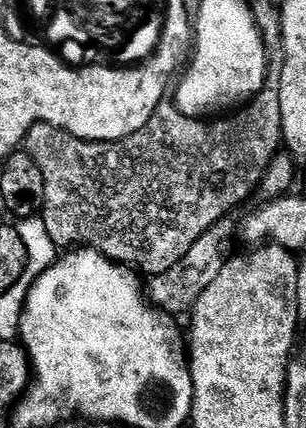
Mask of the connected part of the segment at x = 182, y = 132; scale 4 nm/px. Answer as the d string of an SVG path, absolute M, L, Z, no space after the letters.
M268 74L263 91L256 94L250 102L235 113L220 117L223 118L220 122L200 120L179 113L170 101L165 100L155 109L154 116L147 121L145 128L133 132L128 138L121 139L120 142L87 142L83 138L73 136L61 128L50 126L44 122L39 122L33 128L29 128L25 149L27 155L34 160L37 168L41 170L41 176L45 176L45 200L43 201L41 217L45 228L49 228L49 240L53 240L56 248L90 248L110 258L111 261L118 262L120 266L126 266L143 276L154 276L161 272L169 272L169 268L173 268L173 264L177 264L177 260L181 260L181 256L185 256L185 252L189 252L189 248L193 248L193 244L197 244L197 240L201 240L201 236L205 236L205 232L209 232L209 228L213 228L213 224L217 224L223 218L235 212L231 210L237 209L254 190L256 193L262 187L263 177L267 174L272 158L280 153L283 141L279 76Z

